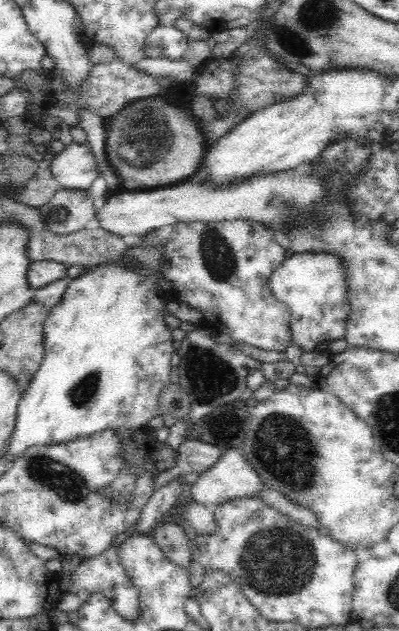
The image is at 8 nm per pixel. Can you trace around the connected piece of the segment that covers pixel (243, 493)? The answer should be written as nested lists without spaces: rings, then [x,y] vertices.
[[[236,445],[236,449],[224,450],[220,459],[210,469],[198,475],[196,481],[190,485],[189,499],[200,505],[216,507],[232,499],[254,498],[266,488],[262,478],[258,477],[258,472],[246,462],[242,450]]]

